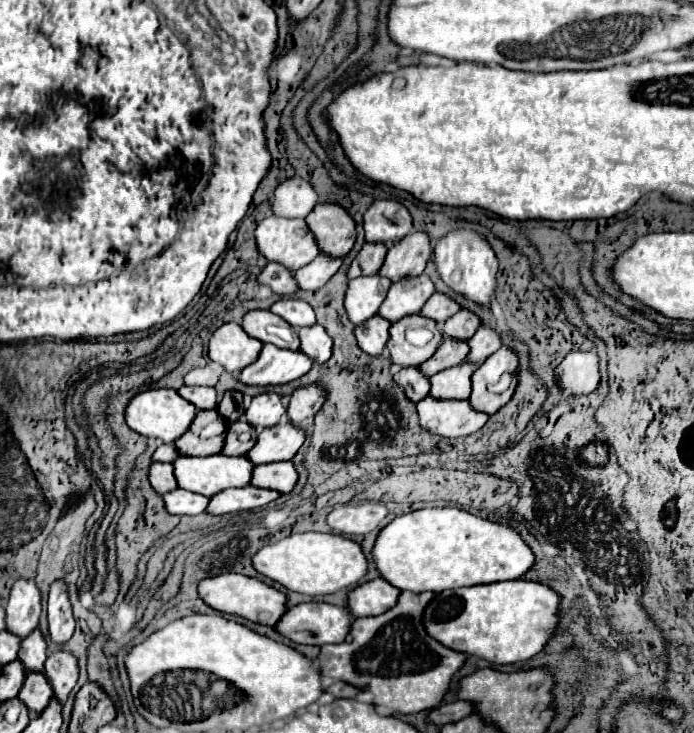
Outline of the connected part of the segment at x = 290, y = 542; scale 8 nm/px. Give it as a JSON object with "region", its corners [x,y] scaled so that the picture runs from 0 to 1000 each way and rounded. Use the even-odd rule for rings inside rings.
{"region":[[[425,727],[393,744],[376,746],[365,757],[365,774],[390,793],[416,806],[448,814],[483,809],[494,801],[509,801],[526,782],[529,765],[517,741],[483,727]]]}

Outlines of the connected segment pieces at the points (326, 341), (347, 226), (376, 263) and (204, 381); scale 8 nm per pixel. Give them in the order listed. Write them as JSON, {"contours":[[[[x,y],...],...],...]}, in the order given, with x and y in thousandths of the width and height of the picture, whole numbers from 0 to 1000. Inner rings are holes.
{"contours":[[[[463,443],[431,449],[431,462],[434,462],[431,479],[439,482],[442,487],[448,487],[451,495],[463,498],[463,495],[468,495],[477,487],[480,465],[474,462],[471,452]]],[[[460,277],[442,293],[442,307],[457,329],[460,345],[497,351],[512,332],[512,302],[483,277]]],[[[526,332],[517,348],[512,351],[512,356],[506,359],[500,378],[512,381],[520,375],[543,375],[546,364],[555,356],[555,345],[558,345],[558,337],[552,332]]],[[[284,501],[284,503],[272,506],[264,520],[267,520],[267,525],[304,525],[307,528],[313,523],[313,512],[301,501]]]]}

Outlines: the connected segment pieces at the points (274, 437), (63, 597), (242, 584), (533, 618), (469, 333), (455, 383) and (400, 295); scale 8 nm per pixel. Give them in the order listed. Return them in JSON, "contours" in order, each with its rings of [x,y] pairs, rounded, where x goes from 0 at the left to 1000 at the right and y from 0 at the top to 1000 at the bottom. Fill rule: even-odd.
{"contours":[[[[408,572],[396,583],[373,588],[367,610],[353,623],[362,626],[365,634],[416,629],[437,607],[437,599],[439,599],[439,591],[422,577],[416,577],[414,572]]],[[[79,793],[73,798],[68,820],[68,850],[71,850],[71,869],[76,877],[91,880],[102,872],[108,858],[108,844],[102,836],[94,793]]],[[[327,782],[327,784],[313,784],[304,790],[293,790],[287,795],[287,814],[310,834],[330,836],[330,839],[344,839],[356,847],[376,850],[376,853],[396,853],[408,834],[414,831],[414,817],[405,806],[385,801],[379,793],[353,787],[344,782]]],[[[722,793],[635,806],[610,836],[615,866],[661,891],[684,894],[710,907],[754,905],[774,894],[803,853],[805,812],[774,793]]],[[[661,424],[656,427],[653,432],[647,432],[638,443],[635,443],[635,452],[641,460],[650,460],[650,462],[659,462],[659,465],[673,465],[682,460],[682,454],[687,452],[690,446],[690,435],[687,430],[682,430],[679,424]]],[[[661,495],[644,506],[633,506],[618,517],[621,533],[618,539],[627,544],[676,544],[679,539],[679,512],[684,498]]],[[[615,375],[581,381],[575,386],[566,386],[558,408],[546,419],[546,432],[572,441],[575,435],[586,430],[598,430],[607,424],[612,411],[627,400],[627,389]]]]}

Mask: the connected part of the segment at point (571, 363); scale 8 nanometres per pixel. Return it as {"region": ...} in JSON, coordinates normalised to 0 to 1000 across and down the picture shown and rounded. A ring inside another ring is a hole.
{"region":[[[826,479],[820,482],[805,501],[800,503],[803,525],[811,536],[823,536],[826,542],[849,539],[863,525],[863,503],[860,484],[854,479]]]}

